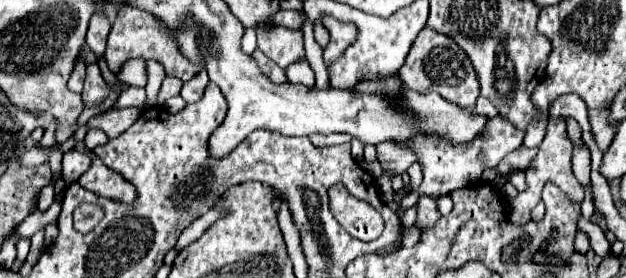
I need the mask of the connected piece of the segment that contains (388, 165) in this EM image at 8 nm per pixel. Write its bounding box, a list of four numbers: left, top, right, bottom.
[376,143,418,203]

